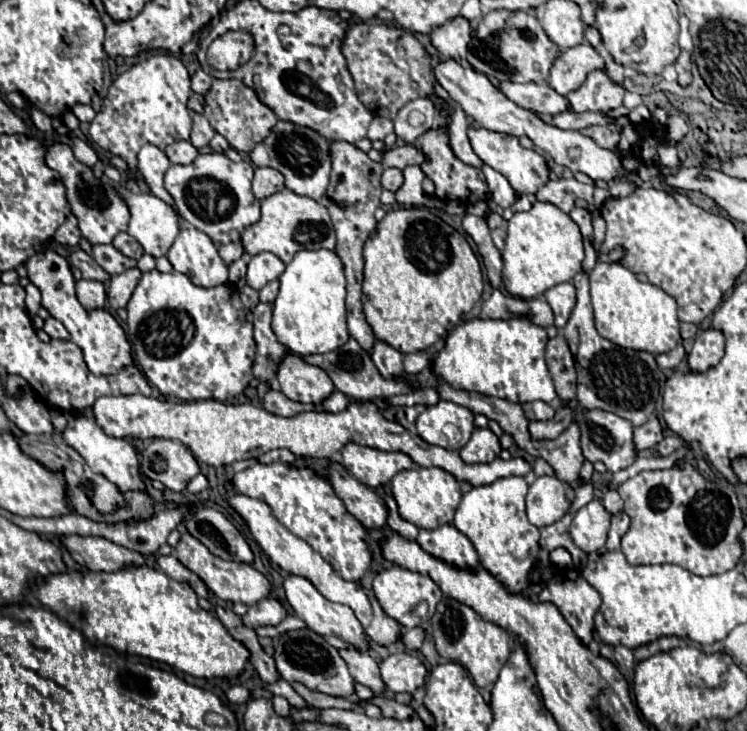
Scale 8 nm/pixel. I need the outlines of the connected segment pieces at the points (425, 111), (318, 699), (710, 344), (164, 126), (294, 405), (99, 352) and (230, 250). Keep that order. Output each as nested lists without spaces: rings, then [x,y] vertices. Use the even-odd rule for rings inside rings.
[[[430,98],[412,100],[398,112],[394,120],[394,134],[406,142],[412,142],[412,138],[418,138],[434,126],[434,114],[436,106]]]
[[[294,682],[292,684],[292,688],[308,702],[308,704],[312,704],[312,706],[316,706],[316,708],[344,708],[344,710],[364,710],[364,706],[366,706],[366,702],[362,702],[360,706],[356,706],[356,704],[352,704],[352,702],[348,702],[348,700],[344,700],[344,698],[334,698],[334,696],[328,696],[328,694],[322,694],[322,692],[312,692],[312,690],[308,690],[304,684],[298,684],[298,682]]]
[[[704,330],[696,336],[694,346],[686,358],[688,370],[692,372],[706,372],[708,368],[716,366],[724,356],[724,336],[718,330]]]
[[[154,54],[112,82],[102,110],[90,122],[90,136],[100,148],[124,158],[132,170],[130,176],[136,176],[136,154],[146,142],[164,150],[176,140],[190,138],[192,118],[186,108],[190,92],[190,74],[184,64],[170,54]]]
[[[268,390],[264,400],[262,400],[262,406],[272,412],[272,414],[278,414],[278,416],[296,416],[298,412],[304,412],[304,410],[312,410],[312,406],[308,404],[300,404],[300,402],[292,402],[290,398],[286,398],[282,392],[276,392],[276,390]]]
[[[44,250],[44,252],[30,256],[30,260],[26,260],[24,266],[28,270],[28,280],[42,294],[42,306],[50,312],[50,316],[60,320],[64,328],[70,332],[70,340],[76,346],[80,346],[80,350],[84,352],[84,360],[92,374],[116,374],[124,366],[132,364],[130,344],[126,340],[122,326],[116,322],[116,318],[104,308],[86,310],[78,302],[76,292],[74,292],[74,276],[64,256],[60,256],[54,250]]]
[[[218,244],[218,254],[220,254],[220,258],[222,258],[226,264],[238,260],[238,258],[242,256],[242,252],[244,252],[244,250],[242,250],[240,244]]]

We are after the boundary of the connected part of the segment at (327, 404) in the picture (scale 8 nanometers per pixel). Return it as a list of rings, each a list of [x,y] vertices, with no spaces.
[[[334,390],[330,394],[330,398],[326,398],[322,402],[322,410],[326,410],[326,412],[342,412],[342,410],[348,408],[348,404],[350,404],[348,396],[342,394],[342,392],[338,392],[338,390]]]

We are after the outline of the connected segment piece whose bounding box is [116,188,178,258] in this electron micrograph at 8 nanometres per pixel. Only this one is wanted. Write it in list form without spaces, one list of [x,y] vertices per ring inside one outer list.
[[[116,188],[116,192],[126,200],[132,214],[128,234],[142,244],[146,254],[166,256],[178,234],[178,214],[150,192],[130,194],[124,188]]]

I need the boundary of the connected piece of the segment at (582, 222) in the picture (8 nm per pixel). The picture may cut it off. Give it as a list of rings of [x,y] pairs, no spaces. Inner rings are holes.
[[[574,208],[568,212],[568,216],[578,224],[580,232],[586,236],[586,238],[592,238],[592,228],[590,228],[590,212],[584,210],[584,208]]]

